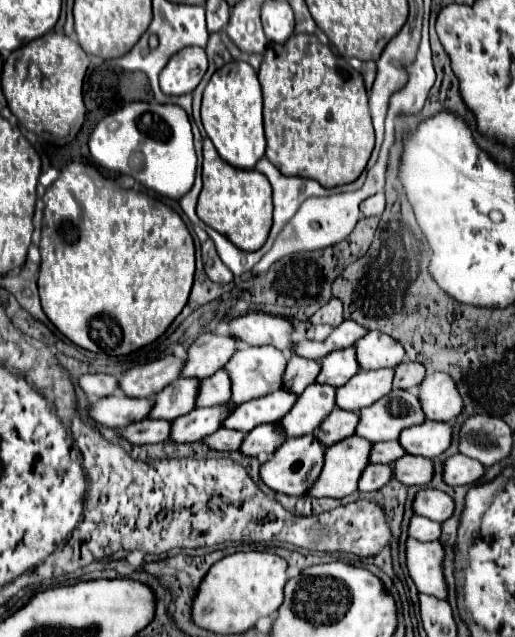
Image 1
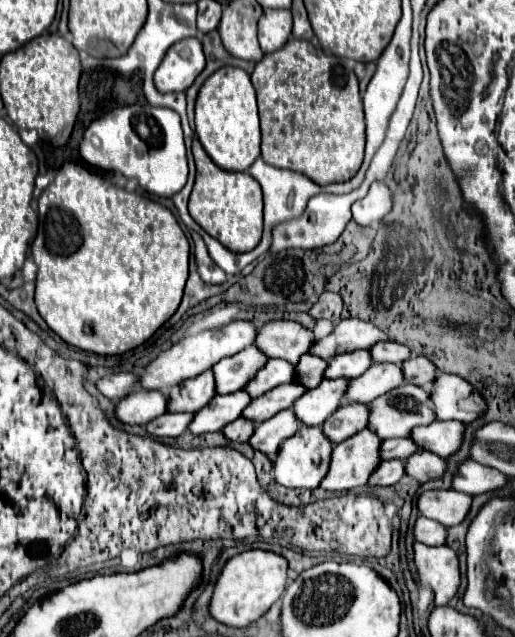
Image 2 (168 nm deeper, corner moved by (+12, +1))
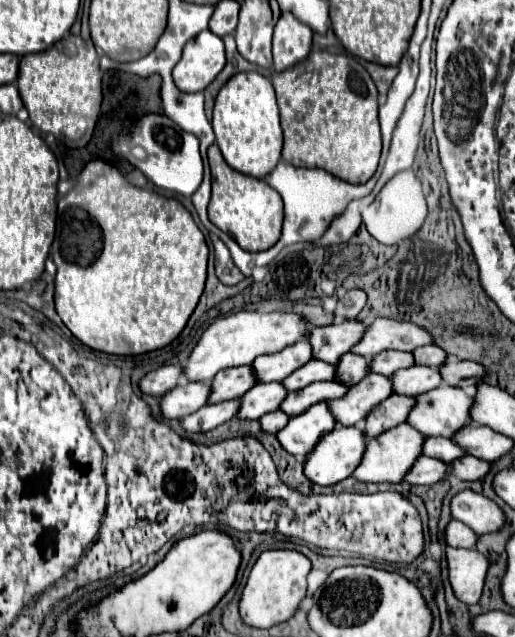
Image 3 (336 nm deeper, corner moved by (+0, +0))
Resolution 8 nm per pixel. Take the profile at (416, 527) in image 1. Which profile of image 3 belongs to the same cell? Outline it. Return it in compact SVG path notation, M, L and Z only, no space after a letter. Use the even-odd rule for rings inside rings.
M452 519L444 531L444 541L446 545L450 547L466 547L466 549L472 549L476 545L476 535L470 527L464 527L464 523Z

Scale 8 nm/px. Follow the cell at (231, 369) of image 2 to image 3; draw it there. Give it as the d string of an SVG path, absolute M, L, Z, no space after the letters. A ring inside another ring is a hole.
M302 339L300 343L294 343L294 347L286 347L274 355L262 355L250 367L256 371L256 383L272 383L288 377L292 371L310 361L310 357L312 347Z

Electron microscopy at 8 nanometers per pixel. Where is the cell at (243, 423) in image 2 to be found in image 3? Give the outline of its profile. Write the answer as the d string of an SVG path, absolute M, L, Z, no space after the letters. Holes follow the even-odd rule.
M272 411L272 413L268 413L268 415L262 415L260 419L258 419L258 423L260 423L260 429L264 431L264 433L278 433L286 423L288 423L288 415L286 413L282 413L282 411Z

